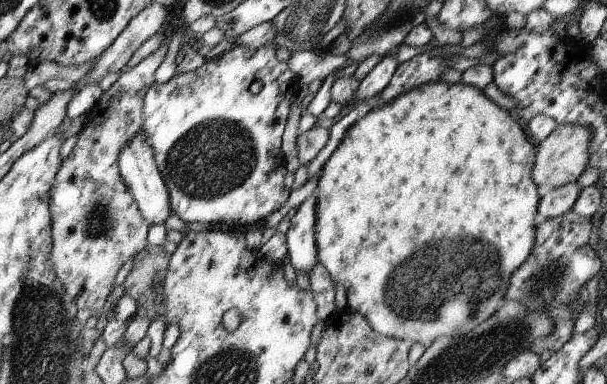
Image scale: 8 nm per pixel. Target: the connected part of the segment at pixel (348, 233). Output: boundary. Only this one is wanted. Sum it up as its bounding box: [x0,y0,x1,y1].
[316,80,540,343]

